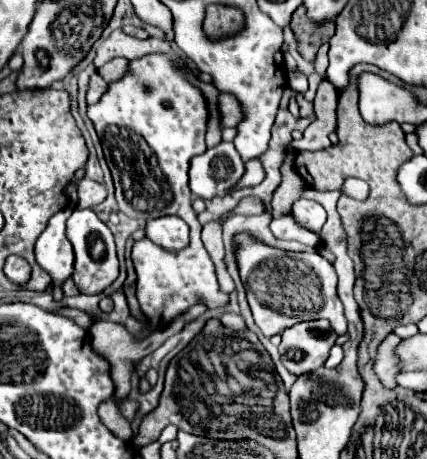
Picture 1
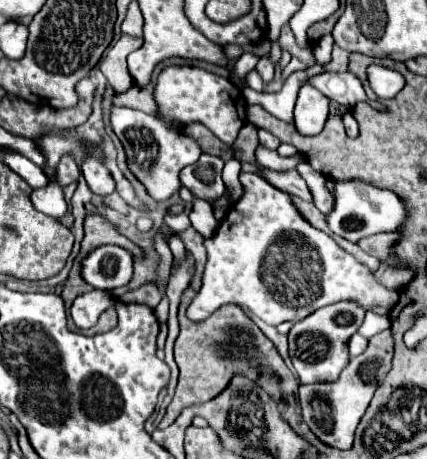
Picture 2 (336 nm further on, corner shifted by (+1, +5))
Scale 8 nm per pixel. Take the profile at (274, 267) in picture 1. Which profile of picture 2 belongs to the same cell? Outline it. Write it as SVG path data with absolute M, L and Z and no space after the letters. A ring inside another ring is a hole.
M241 172L241 184L245 188L245 196L225 212L217 232L205 240L207 262L203 272L203 286L187 308L189 320L203 322L225 304L237 304L241 308L247 308L271 326L279 326L285 320L303 320L317 308L341 302L345 298L355 298L365 310L369 310L371 306L393 308L397 304L399 290L385 288L365 264L357 262L329 234L311 226L295 208L287 192L273 188L265 178L251 172Z

